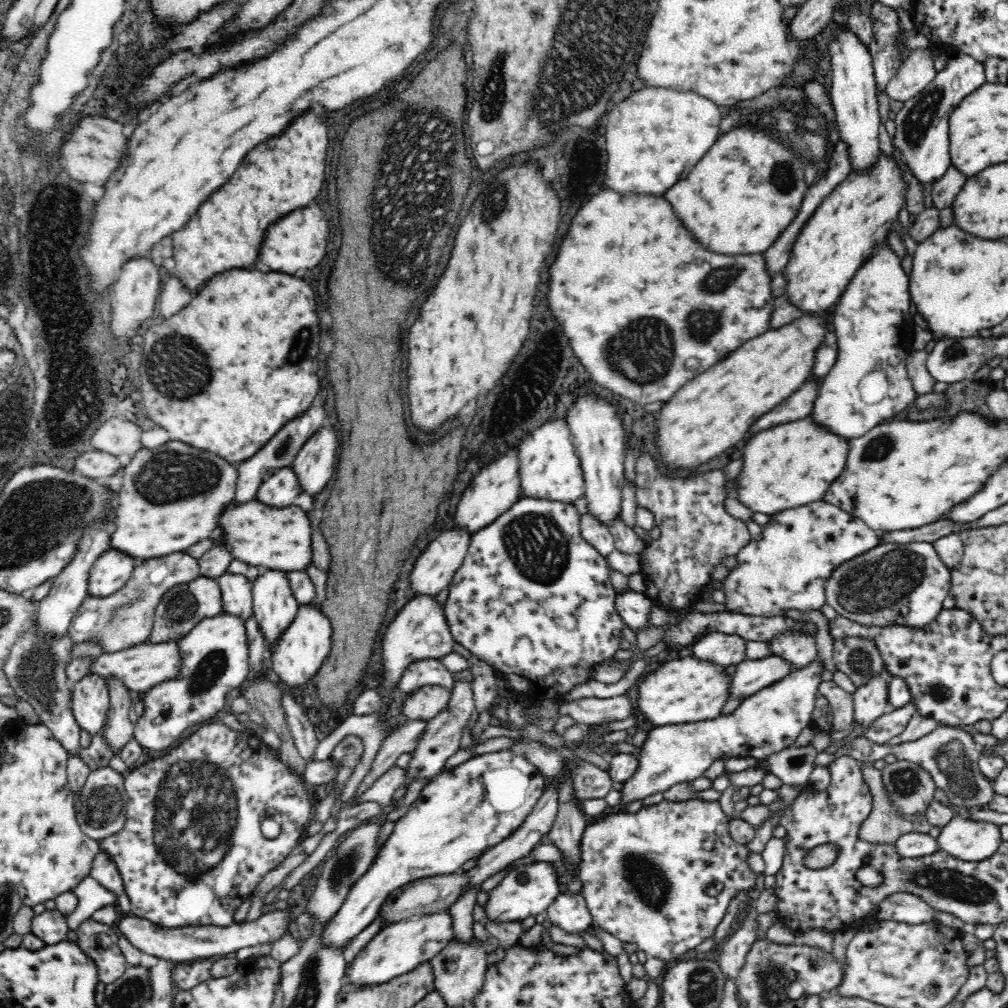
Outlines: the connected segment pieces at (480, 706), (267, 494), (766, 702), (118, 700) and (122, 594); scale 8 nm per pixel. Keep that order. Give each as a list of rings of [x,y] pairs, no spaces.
[[[455,642],[453,652],[468,660],[469,663],[467,670],[471,673],[475,710],[479,715],[479,720],[473,729],[473,735],[476,737],[489,726],[492,719],[490,708],[499,696],[499,678],[495,676],[494,668],[485,661],[480,661],[478,657],[474,657],[470,650],[462,647],[458,642]]]
[[[290,467],[279,468],[274,475],[266,477],[257,492],[258,501],[274,508],[292,505],[300,494],[300,483]]]
[[[814,662],[789,673],[783,680],[756,692],[746,698],[739,708],[714,720],[694,722],[694,724],[672,724],[672,726],[654,727],[647,736],[636,756],[638,768],[623,784],[620,803],[605,813],[626,811],[627,806],[635,801],[642,801],[652,794],[670,790],[676,784],[690,783],[704,774],[716,758],[766,759],[772,752],[793,746],[800,732],[813,724],[811,722],[816,693],[822,683],[823,662]]]
[[[110,680],[107,687],[110,687],[110,707],[102,737],[106,739],[112,756],[119,756],[119,750],[133,738],[133,724],[128,718],[128,712],[132,709],[132,698],[121,682]]]
[[[175,552],[154,560],[148,559],[132,571],[126,584],[114,594],[110,596],[88,594],[72,619],[68,635],[73,645],[94,642],[102,646],[102,653],[110,654],[148,644],[155,610],[162,596],[173,586],[189,583],[199,576],[198,561],[185,552]]]

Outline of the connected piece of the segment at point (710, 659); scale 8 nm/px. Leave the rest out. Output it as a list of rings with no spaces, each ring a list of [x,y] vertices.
[[[711,632],[694,640],[691,645],[692,658],[698,658],[718,668],[736,667],[746,660],[746,639],[738,635]]]

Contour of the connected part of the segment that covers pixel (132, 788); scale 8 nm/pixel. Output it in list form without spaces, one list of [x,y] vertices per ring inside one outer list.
[[[213,720],[210,724],[191,733],[180,746],[174,748],[169,754],[129,769],[128,775],[124,778],[125,792],[128,796],[127,819],[124,828],[99,841],[99,849],[116,863],[118,873],[122,877],[125,894],[130,902],[131,912],[135,917],[143,918],[169,930],[184,926],[222,925],[226,927],[235,923],[236,909],[254,892],[256,885],[266,872],[270,872],[272,868],[276,868],[280,862],[286,860],[286,856],[301,842],[301,836],[307,832],[310,824],[313,802],[307,794],[305,786],[300,782],[300,777],[286,769],[274,752],[275,750],[269,748],[260,736],[238,734],[225,726],[222,721]]]

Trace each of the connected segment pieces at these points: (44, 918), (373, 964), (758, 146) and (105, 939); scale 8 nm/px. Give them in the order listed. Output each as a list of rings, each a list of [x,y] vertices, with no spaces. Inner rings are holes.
[[[58,909],[46,910],[39,915],[34,915],[31,923],[31,933],[42,939],[47,945],[66,941],[68,932],[67,918],[60,915]]]
[[[432,913],[431,915],[413,916],[407,921],[394,923],[378,932],[360,952],[347,964],[344,982],[354,989],[384,984],[393,978],[402,976],[425,961],[432,960],[441,950],[447,947],[453,938],[453,924],[450,913]]]
[[[749,126],[737,127],[717,139],[686,180],[680,180],[666,192],[666,200],[670,200],[676,216],[686,224],[692,236],[708,250],[726,256],[764,254],[800,214],[807,192],[805,168],[806,165],[772,135]]]
[[[88,918],[76,930],[76,945],[94,960],[98,981],[110,984],[126,970],[127,960],[119,947],[119,937],[112,925]]]

